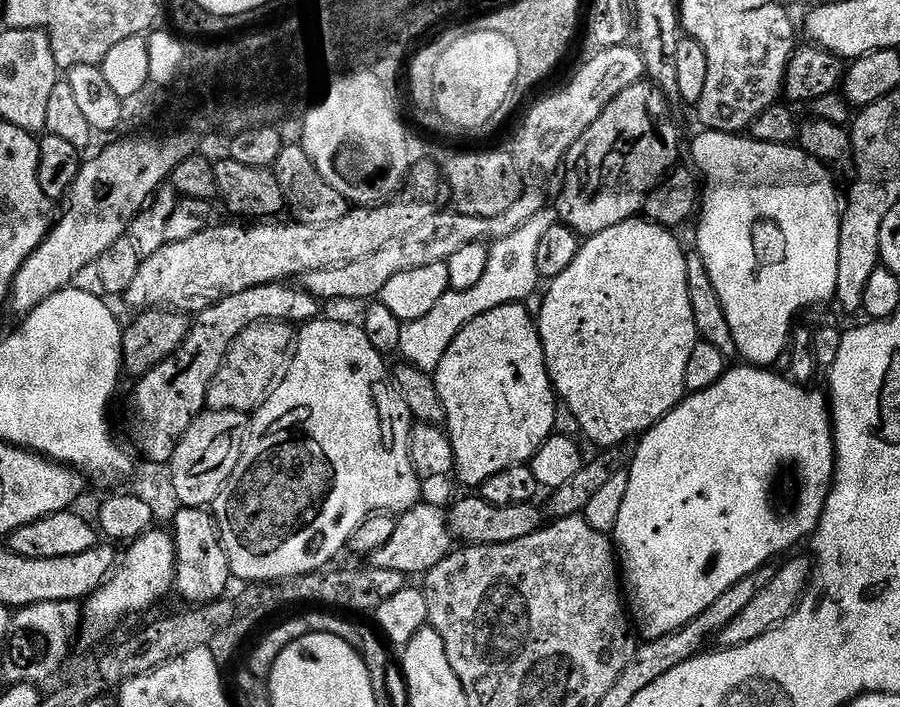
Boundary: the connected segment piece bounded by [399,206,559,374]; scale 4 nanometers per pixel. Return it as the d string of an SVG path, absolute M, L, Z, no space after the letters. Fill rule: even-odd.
M546 206L542 211L534 214L530 222L518 226L510 238L495 241L488 248L488 261L482 279L470 290L461 292L449 291L442 294L442 299L423 318L409 320L404 324L402 338L400 339L399 355L412 367L427 372L435 373L438 362L442 362L442 354L450 350L450 342L458 338L458 334L467 324L474 322L482 314L490 310L498 310L498 306L528 302L536 292L536 287L542 284L538 274L538 242L546 235L546 230L559 223L559 216L554 206Z

